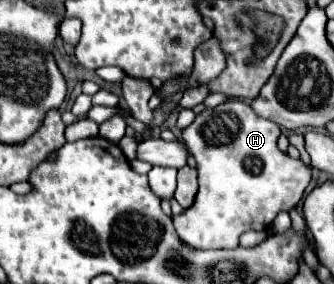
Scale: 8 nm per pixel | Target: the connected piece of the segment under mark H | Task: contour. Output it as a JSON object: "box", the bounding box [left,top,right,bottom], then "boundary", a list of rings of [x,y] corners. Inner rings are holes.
{"box":[172,100,312,248],"boundary":[[[226,100],[216,108],[206,108],[194,124],[182,130],[182,140],[196,160],[198,194],[194,204],[172,220],[188,246],[236,248],[244,232],[270,228],[280,210],[292,210],[298,204],[312,172],[302,160],[292,160],[276,146],[278,136],[280,128],[258,118],[242,100]]]}

